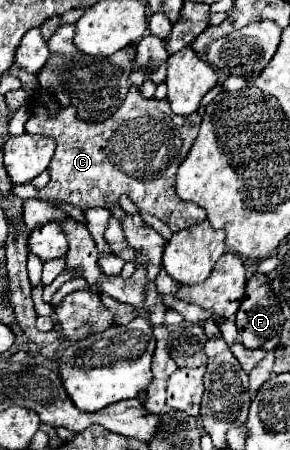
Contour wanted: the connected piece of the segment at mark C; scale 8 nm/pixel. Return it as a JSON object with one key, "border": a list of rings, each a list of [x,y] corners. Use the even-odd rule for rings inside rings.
{"border":[[[135,85],[129,87],[125,103],[121,103],[115,115],[105,123],[79,121],[73,105],[59,105],[59,101],[45,89],[35,91],[27,101],[31,115],[25,123],[25,131],[51,135],[57,141],[55,155],[47,169],[51,179],[43,189],[39,189],[37,199],[51,205],[69,203],[87,211],[91,207],[115,207],[119,205],[119,197],[127,195],[141,211],[167,223],[173,233],[207,217],[205,209],[181,201],[175,193],[175,171],[197,137],[201,115],[175,115],[167,99],[143,99]]]}

